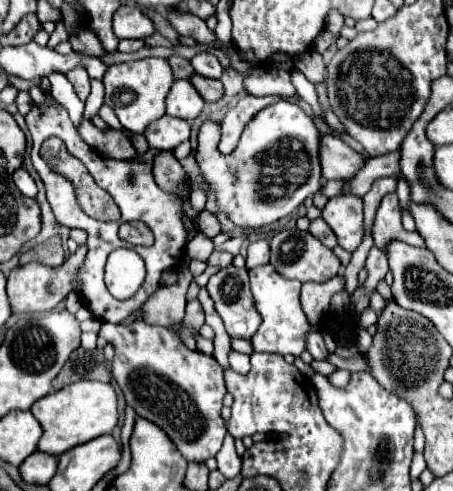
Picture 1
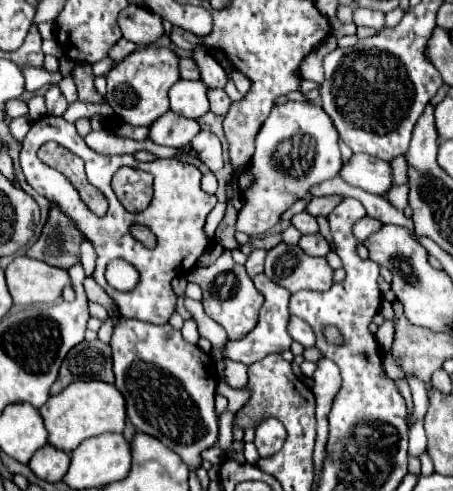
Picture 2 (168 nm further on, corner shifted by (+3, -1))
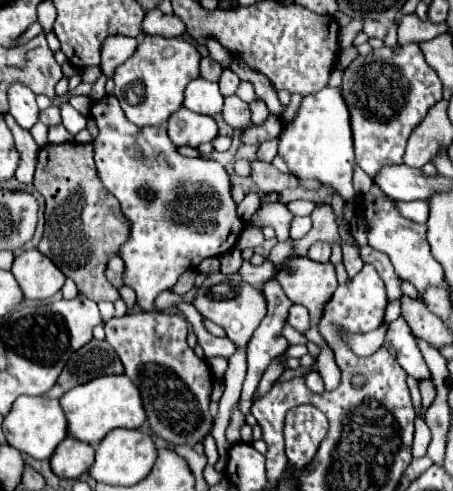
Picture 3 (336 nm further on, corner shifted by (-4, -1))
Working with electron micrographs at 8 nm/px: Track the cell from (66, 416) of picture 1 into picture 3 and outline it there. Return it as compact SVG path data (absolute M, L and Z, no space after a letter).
M101 376L87 384L71 388L61 400L61 408L67 416L67 432L75 440L87 444L99 444L101 438L113 428L139 428L145 422L145 410L141 404L139 390L123 376Z

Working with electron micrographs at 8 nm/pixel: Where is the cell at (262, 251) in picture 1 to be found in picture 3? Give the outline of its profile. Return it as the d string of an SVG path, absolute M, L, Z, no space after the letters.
M265 258L265 262L259 264L259 266L253 266L251 262L243 262L243 266L239 268L239 272L241 272L243 280L247 280L249 284L253 284L253 286L259 288L259 286L263 286L269 278L275 276L277 266L275 266L271 260Z

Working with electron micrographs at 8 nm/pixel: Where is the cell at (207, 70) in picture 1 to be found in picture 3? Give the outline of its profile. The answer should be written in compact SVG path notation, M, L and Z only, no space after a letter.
M223 70L223 74L221 74L221 78L219 78L219 88L221 88L221 94L223 96L231 96L231 94L235 94L235 90L237 90L237 84L239 84L239 76L235 74L235 72L231 72L231 70Z

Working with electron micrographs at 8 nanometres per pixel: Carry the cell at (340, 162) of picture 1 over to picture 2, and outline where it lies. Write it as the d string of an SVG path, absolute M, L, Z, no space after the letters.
M354 154L350 162L342 166L340 176L348 184L354 184L370 194L380 194L380 196L386 196L388 190L394 186L390 162L364 154Z

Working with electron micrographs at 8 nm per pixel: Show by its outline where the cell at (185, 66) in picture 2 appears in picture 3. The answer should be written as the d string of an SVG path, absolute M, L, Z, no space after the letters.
M201 58L199 70L201 70L201 78L205 78L209 82L217 82L219 74L223 72L223 68L215 60L211 60L211 58Z

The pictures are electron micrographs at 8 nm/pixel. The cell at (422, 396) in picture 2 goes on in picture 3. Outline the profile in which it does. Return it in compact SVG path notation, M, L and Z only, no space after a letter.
M401 316L389 324L385 346L389 348L389 352L397 358L397 362L401 364L401 368L409 376L413 376L417 380L429 380L431 378L429 368L423 360L423 354L419 352L417 340L409 330L407 320L403 320Z

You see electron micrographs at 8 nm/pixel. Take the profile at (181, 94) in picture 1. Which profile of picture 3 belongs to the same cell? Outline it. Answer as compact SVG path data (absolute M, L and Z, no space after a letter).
M195 78L187 84L185 88L185 100L183 106L197 112L197 114L207 114L215 116L221 112L223 106L223 96L219 92L219 86L215 82Z

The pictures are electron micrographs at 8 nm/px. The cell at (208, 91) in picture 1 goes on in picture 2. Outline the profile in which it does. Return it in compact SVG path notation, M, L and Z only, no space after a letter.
M218 88L208 90L208 100L210 100L210 110L218 116L224 116L230 110L230 104L232 104L228 94L224 90L218 90Z

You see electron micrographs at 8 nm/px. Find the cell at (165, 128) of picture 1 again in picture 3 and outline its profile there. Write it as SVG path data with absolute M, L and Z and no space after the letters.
M189 110L189 122L181 112L175 112L167 120L167 134L175 146L199 146L211 142L217 136L217 124L211 116L195 114Z

